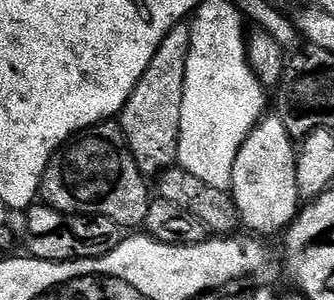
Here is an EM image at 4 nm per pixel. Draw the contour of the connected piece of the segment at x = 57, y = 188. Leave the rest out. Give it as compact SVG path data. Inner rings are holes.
M110 120L90 126L84 136L53 155L41 177L39 198L44 205L64 214L107 216L122 228L141 228L151 201L151 186L145 182L146 175L135 164L124 132L116 121Z

